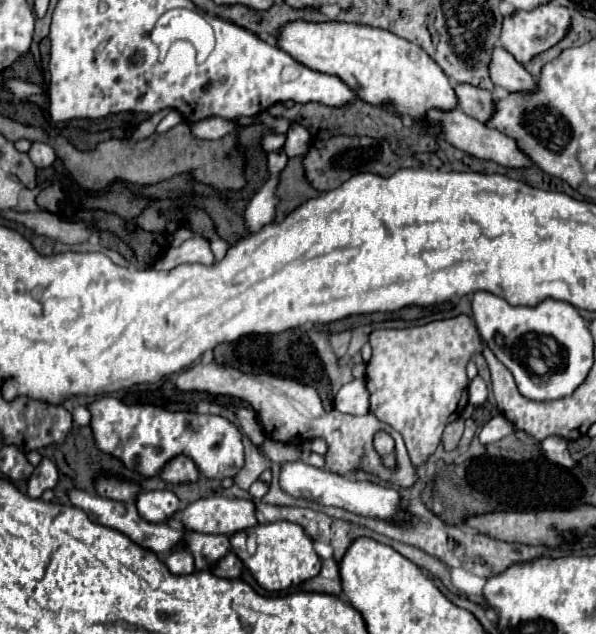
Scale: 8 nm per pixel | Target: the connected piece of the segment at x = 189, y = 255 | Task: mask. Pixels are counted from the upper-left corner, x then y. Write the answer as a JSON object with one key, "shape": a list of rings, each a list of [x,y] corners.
{"shape":[[[195,235],[187,241],[183,241],[179,247],[171,247],[155,265],[159,271],[171,271],[177,265],[183,263],[201,263],[201,265],[211,265],[215,263],[213,251],[209,247],[209,241],[201,235]]]}

